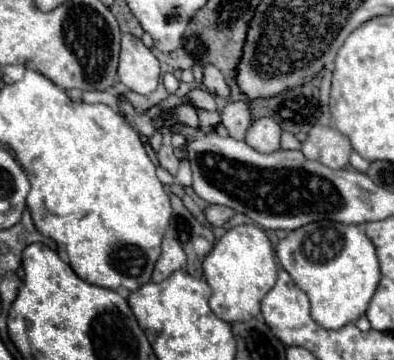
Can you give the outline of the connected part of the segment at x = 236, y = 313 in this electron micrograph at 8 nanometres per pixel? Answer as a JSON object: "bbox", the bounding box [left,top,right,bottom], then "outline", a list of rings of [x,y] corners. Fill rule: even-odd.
{"bbox":[204,225,278,323],"outline":[[[238,225],[230,231],[226,231],[214,245],[214,249],[206,255],[204,259],[204,277],[206,283],[212,287],[212,297],[210,297],[210,309],[228,323],[234,321],[250,321],[260,313],[260,301],[262,297],[274,287],[278,275],[278,265],[274,261],[274,249],[258,225]]]}

